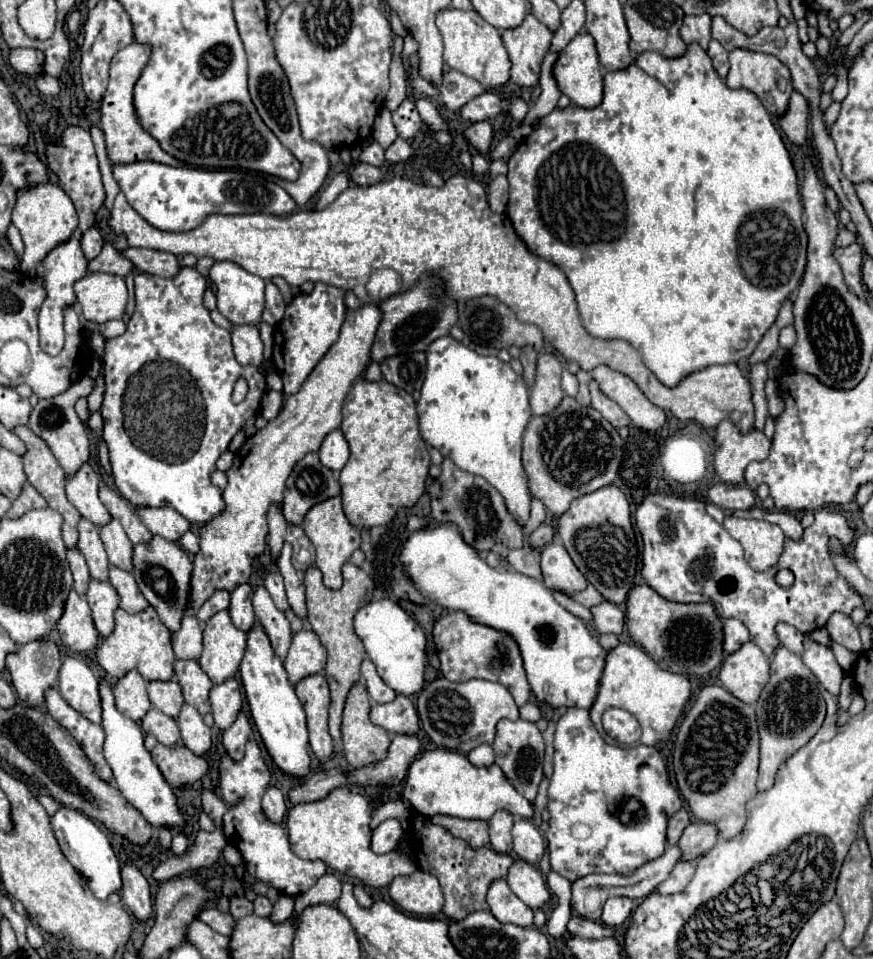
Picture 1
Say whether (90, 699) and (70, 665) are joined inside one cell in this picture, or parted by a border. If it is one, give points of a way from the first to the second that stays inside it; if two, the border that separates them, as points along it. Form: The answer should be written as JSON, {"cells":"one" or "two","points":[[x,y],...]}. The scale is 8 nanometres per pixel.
{"cells":"one","points":[[93,695]]}

